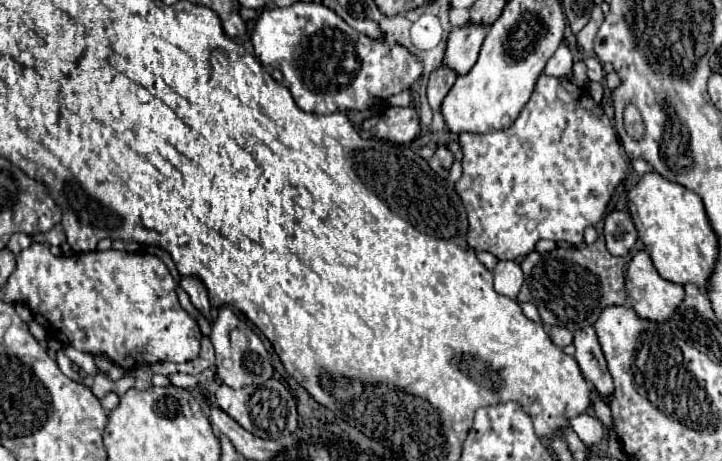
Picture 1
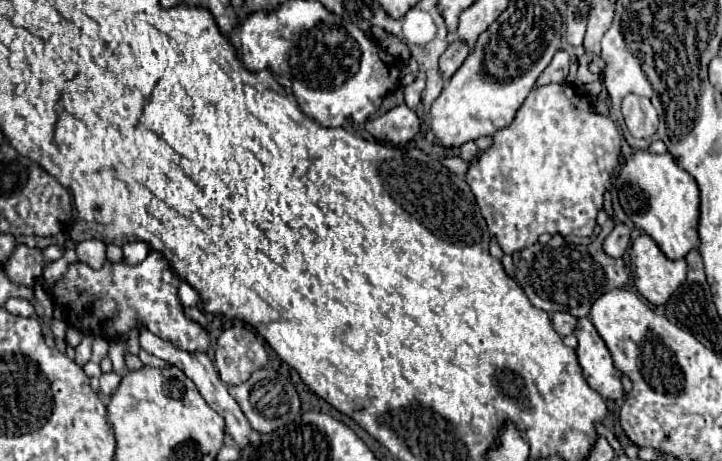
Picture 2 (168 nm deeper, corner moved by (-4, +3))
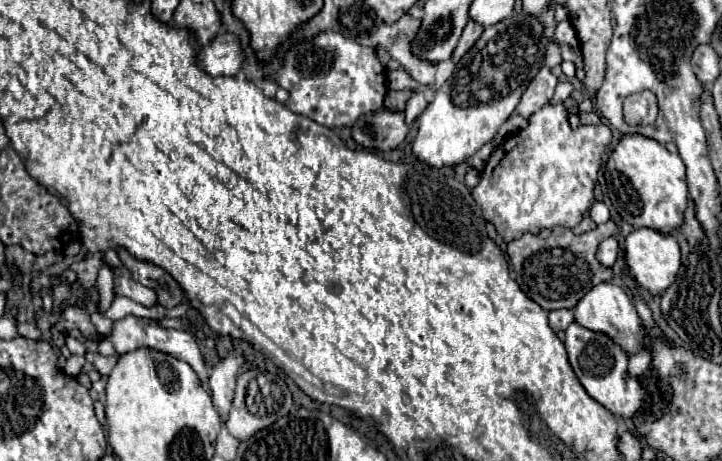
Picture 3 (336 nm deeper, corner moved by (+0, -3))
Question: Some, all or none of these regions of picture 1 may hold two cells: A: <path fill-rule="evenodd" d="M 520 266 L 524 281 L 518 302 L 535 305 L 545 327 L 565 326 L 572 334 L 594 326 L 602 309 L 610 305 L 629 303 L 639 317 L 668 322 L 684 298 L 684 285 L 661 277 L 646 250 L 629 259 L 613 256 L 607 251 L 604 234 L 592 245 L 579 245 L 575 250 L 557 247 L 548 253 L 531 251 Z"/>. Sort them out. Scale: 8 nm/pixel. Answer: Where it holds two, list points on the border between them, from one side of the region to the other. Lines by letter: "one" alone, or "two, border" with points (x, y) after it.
A: two, border (627, 259), (624, 284), (629, 302)

